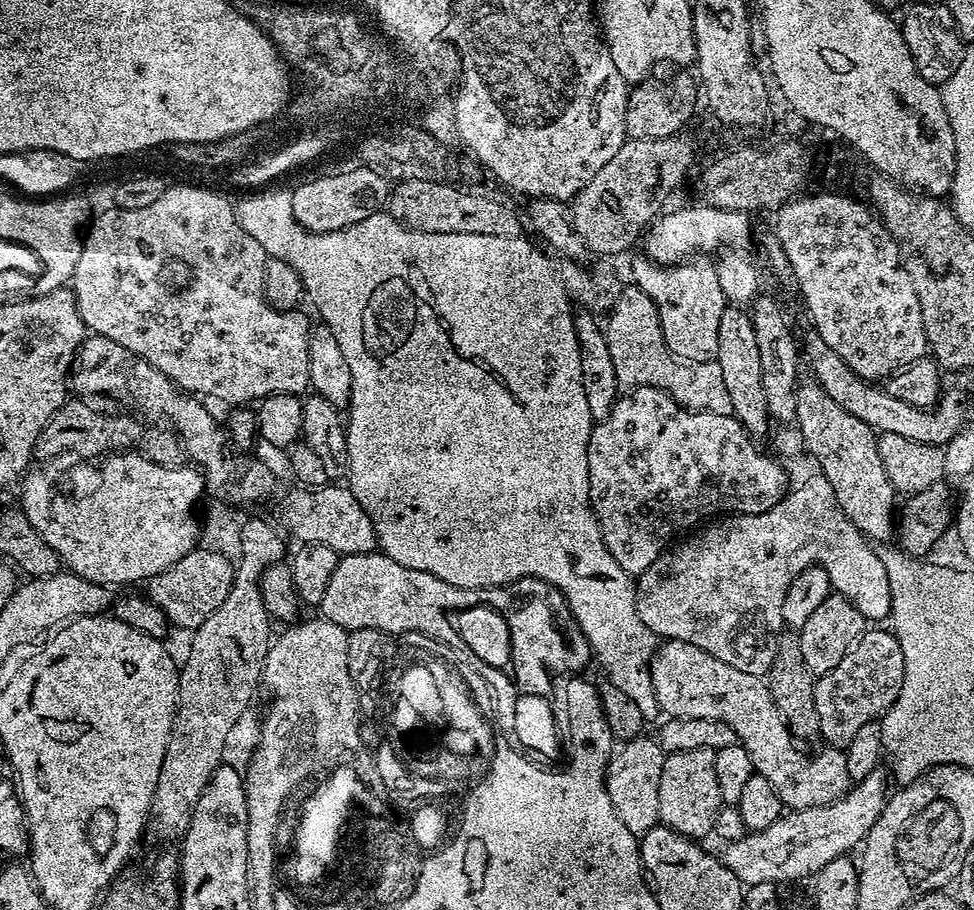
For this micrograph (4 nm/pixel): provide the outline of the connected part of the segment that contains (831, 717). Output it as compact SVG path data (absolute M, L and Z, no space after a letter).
M876 626L866 630L842 658L838 666L819 677L815 686L815 705L820 720L821 739L833 748L848 748L861 727L879 721L897 700L905 676L905 659L895 631L883 632Z

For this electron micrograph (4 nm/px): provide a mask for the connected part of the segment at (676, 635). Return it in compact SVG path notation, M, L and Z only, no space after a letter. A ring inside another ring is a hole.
M813 472L812 475L806 477L798 488L795 488L795 486L791 487L770 510L763 511L762 514L730 514L707 524L710 525L704 530L702 530L703 528L697 529L696 531L698 532L693 537L690 536L676 546L674 544L666 548L665 552L640 577L637 577L634 587L636 590L638 618L642 618L642 622L646 622L646 628L650 629L658 638L662 637L669 640L688 642L692 646L698 646L699 649L706 650L712 657L726 662L727 665L733 666L736 670L746 670L750 674L763 677L767 675L770 666L774 662L774 655L779 648L779 633L784 628L782 618L784 596L794 578L803 572L804 569L815 564L820 565L826 570L826 574L829 575L831 587L839 595L845 596L845 598L852 601L852 605L864 615L865 621L884 622L891 617L892 599L890 598L890 578L886 578L886 566L882 566L880 553L873 547L868 537L856 529L854 522L847 520L840 513L839 508L830 506L828 483L826 482L825 476L819 472Z

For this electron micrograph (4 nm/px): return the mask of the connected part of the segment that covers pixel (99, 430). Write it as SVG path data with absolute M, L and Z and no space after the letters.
M84 398L69 399L46 422L46 426L36 439L35 455L60 456L63 452L77 452L80 458L115 453L117 450L128 450L139 441L142 435L142 424L139 419L127 420L124 416L99 416Z

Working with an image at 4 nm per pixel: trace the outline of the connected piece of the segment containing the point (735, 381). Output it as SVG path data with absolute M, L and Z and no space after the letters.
M725 307L718 325L718 354L715 359L718 362L718 366L722 369L722 378L726 385L726 391L730 393L732 415L744 427L749 437L767 437L770 432L770 417L768 415L768 407L766 406L766 393L762 390L762 365L760 356L758 355L758 342L754 335L754 322L752 321L752 317L743 307Z

